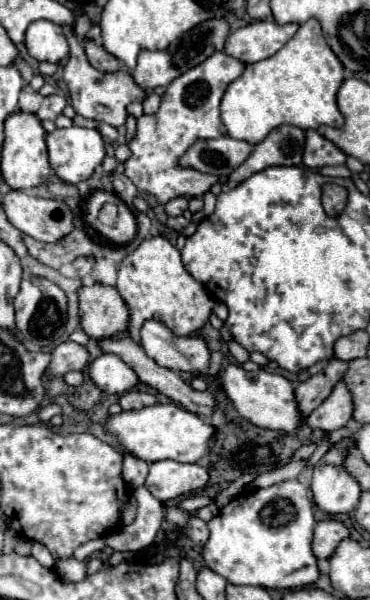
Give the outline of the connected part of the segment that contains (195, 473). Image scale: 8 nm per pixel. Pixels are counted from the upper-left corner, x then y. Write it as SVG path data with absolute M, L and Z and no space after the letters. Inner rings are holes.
M154 461L146 477L144 487L160 501L176 499L180 495L190 495L204 489L210 475L208 469L198 463L178 463L178 461Z

